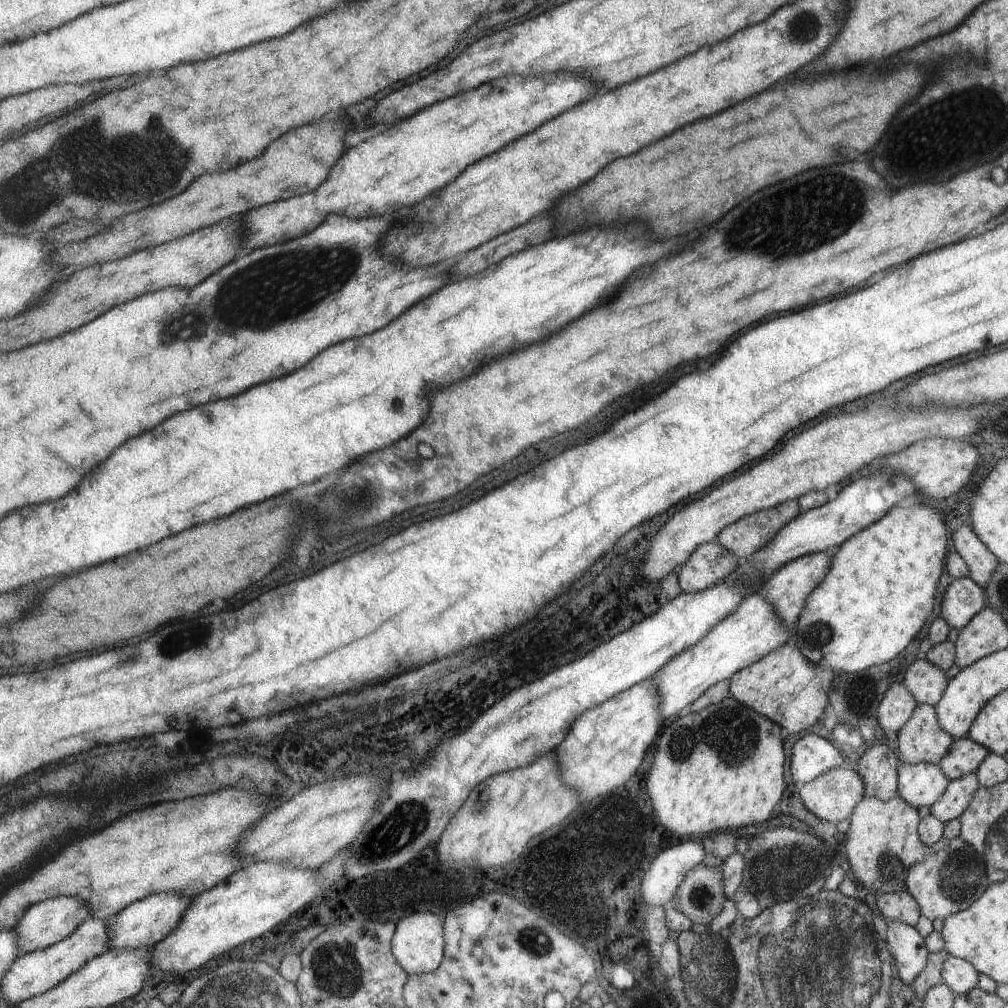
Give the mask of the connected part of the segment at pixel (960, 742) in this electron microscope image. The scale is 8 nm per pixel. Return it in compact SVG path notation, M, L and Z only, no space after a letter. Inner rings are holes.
M968 736L956 738L937 765L949 780L955 780L966 774L975 773L988 753L987 748L973 742Z

